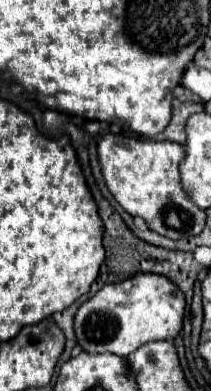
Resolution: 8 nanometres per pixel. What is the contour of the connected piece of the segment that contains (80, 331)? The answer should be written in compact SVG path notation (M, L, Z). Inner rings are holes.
M135 274L129 280L105 284L93 298L83 302L75 314L73 330L77 346L89 354L111 352L127 358L145 342L173 340L183 326L183 310L183 292L165 276Z

